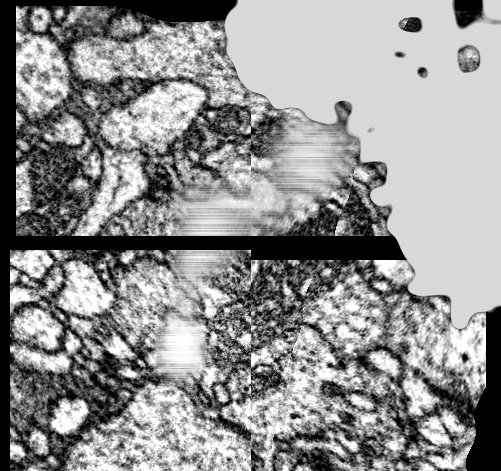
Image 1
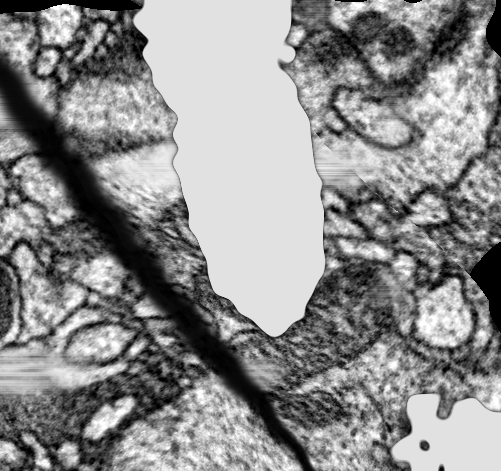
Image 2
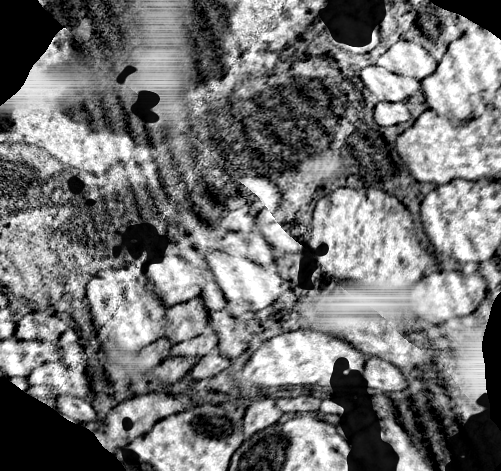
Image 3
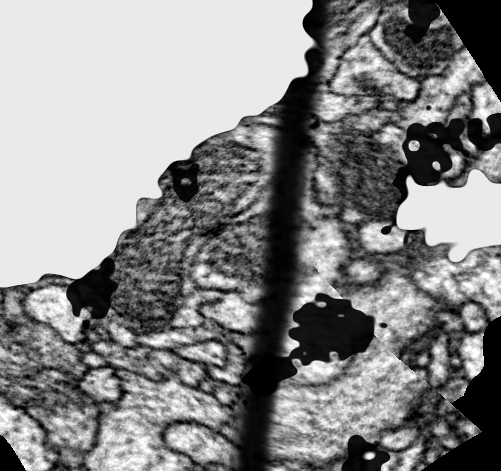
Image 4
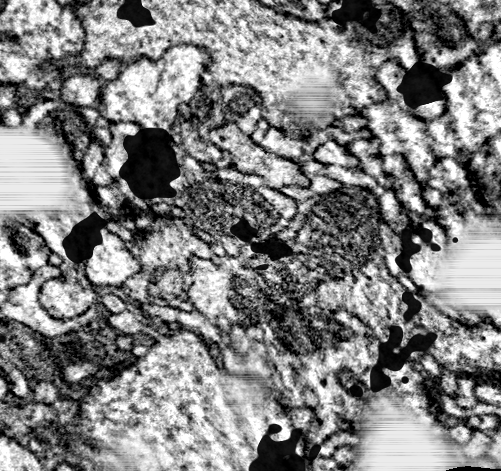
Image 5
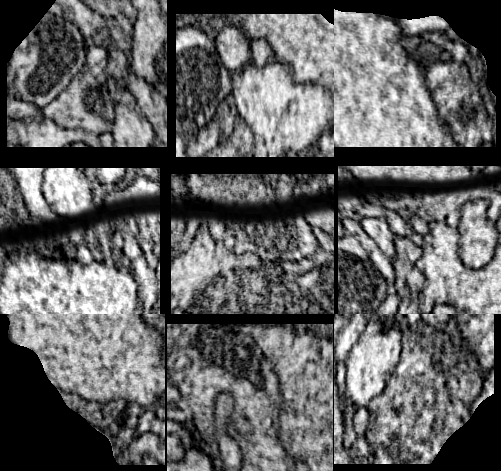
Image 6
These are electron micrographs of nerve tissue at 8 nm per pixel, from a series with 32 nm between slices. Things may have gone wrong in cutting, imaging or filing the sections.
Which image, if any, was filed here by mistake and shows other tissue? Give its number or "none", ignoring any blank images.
3

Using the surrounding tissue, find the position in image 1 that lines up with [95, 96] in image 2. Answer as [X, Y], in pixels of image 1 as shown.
[99, 53]

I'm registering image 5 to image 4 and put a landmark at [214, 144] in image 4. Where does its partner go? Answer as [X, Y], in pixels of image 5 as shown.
[248, 318]

